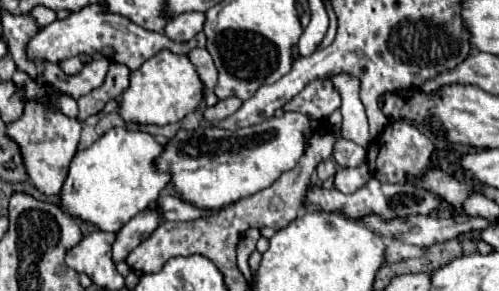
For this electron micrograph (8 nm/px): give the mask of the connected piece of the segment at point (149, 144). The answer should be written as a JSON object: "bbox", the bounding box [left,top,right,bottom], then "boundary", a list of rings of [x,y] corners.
{"bbox":[61,128,169,232],"boundary":[[[113,128],[85,150],[77,150],[71,160],[67,178],[61,188],[61,208],[65,214],[91,222],[103,232],[117,232],[135,214],[157,200],[159,192],[169,184],[167,172],[157,172],[153,160],[163,152],[163,146],[153,136]]]}

